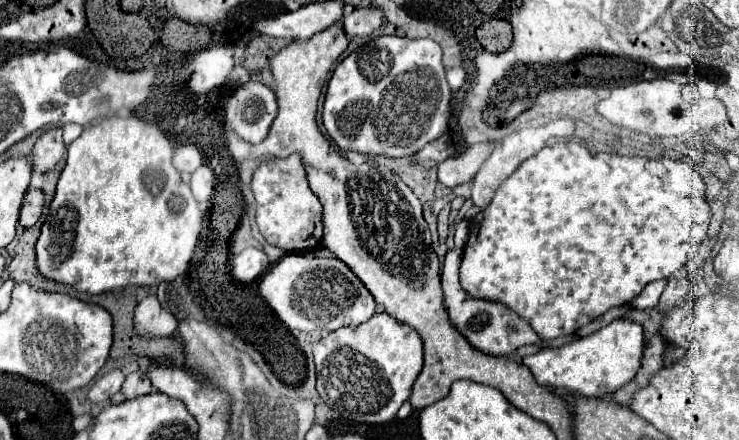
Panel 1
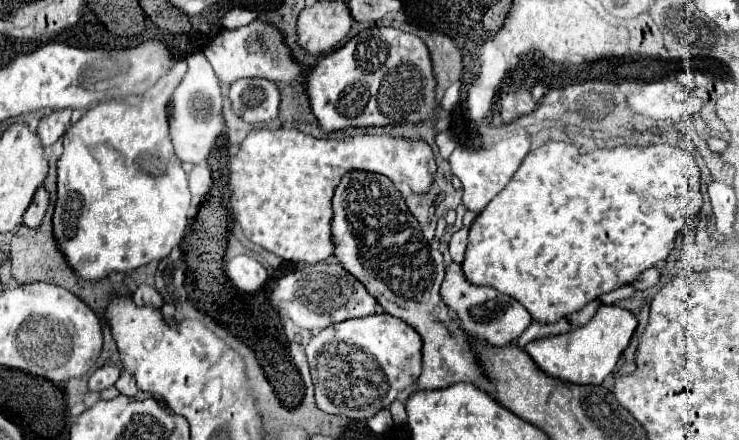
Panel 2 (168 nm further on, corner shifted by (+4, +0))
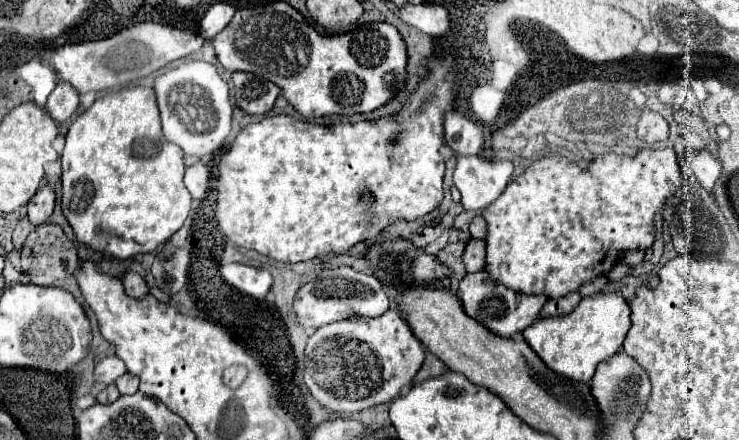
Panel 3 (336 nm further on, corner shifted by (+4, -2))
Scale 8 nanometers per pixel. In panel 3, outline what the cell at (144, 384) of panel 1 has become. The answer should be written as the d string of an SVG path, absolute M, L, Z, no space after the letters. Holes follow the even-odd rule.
M125 373L121 375L117 381L115 381L117 389L121 395L131 395L131 393L137 393L137 385L139 385L139 379L131 373Z

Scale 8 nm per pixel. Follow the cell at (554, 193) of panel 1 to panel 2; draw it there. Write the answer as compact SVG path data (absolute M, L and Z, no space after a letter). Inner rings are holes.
M547 141L523 159L511 185L477 215L461 267L473 285L487 285L515 297L535 321L553 323L667 259L675 247L675 237L695 217L701 203L699 169L693 157L677 147L623 145L581 155L571 143Z

